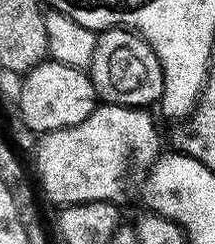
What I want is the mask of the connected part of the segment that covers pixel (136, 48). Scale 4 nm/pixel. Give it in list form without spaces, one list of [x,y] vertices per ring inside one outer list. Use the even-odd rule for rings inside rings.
[[[106,29],[98,35],[89,75],[102,103],[148,107],[162,99],[164,74],[160,60],[142,36],[128,29]]]

